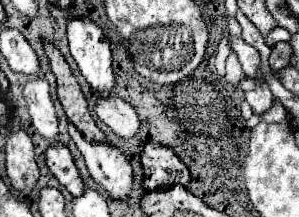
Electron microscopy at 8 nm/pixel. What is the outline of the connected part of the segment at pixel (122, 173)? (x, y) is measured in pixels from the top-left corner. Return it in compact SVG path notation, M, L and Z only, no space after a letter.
M70 124L70 138L76 142L76 148L82 152L86 168L90 176L96 180L96 184L100 184L110 198L128 200L134 182L130 160L114 146L86 142L72 124Z

